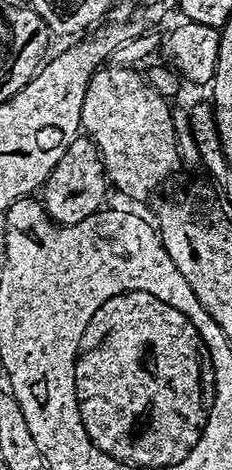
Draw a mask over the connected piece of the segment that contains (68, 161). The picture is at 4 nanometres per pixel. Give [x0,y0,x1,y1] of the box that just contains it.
[40,136,108,226]

